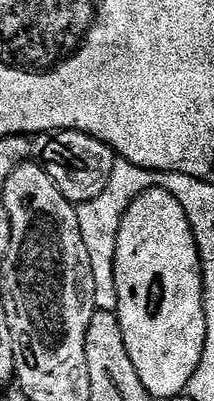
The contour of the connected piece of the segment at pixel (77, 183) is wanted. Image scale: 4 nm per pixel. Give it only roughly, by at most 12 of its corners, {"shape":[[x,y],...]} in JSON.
{"shape":[[80,131],[48,132],[34,162],[74,205],[100,195],[117,161]]}

